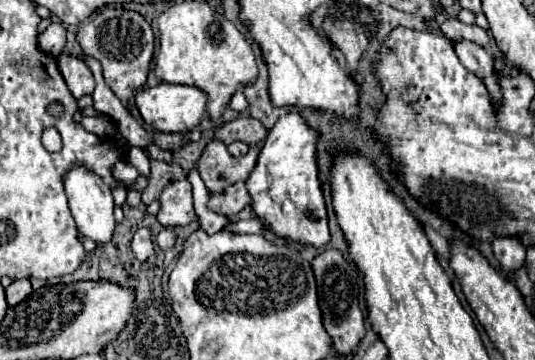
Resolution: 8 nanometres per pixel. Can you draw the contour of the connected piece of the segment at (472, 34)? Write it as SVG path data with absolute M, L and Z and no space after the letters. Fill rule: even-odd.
M448 19L448 21L444 21L444 23L440 23L440 27L438 27L448 39L452 39L452 41L472 41L472 43L478 43L478 45L488 45L488 41L490 41L490 37L488 37L488 33L484 31L484 29L480 29L478 25L466 25L466 23L462 23L462 21L458 21L458 19Z

